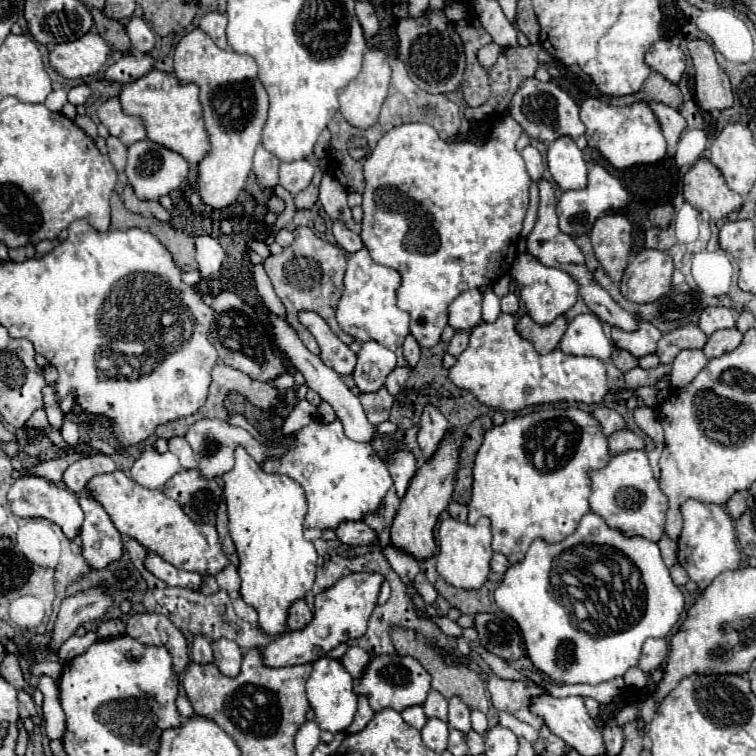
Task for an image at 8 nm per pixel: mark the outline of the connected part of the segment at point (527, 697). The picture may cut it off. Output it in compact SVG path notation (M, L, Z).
M492 676L488 690L492 696L492 704L498 710L504 710L504 712L516 716L518 720L534 726L536 730L540 730L544 726L542 718L532 714L530 706L538 694L548 694L546 688L542 688L538 684L526 684L522 680L502 680L498 676Z

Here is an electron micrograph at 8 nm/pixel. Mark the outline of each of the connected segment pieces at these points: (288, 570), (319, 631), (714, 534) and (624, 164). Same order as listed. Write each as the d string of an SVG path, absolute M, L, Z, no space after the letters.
M244 446L234 450L234 460L234 468L226 472L222 480L230 536L240 558L240 596L258 610L258 626L266 634L278 636L284 630L290 604L306 596L316 574L316 548L310 540L304 540L302 526L306 516L306 494L290 476L264 472L262 464L254 462Z
M356 572L338 580L332 588L316 594L314 600L314 618L302 630L294 630L292 634L278 636L264 648L264 664L266 666L296 666L306 662L316 662L326 656L332 648L352 638L360 638L366 632L366 624L370 612L376 606L380 586L384 576L378 572Z
M686 500L682 504L682 518L684 528L678 538L678 562L688 572L690 580L694 580L700 590L704 590L720 572L736 570L742 562L734 532L734 520L724 506L704 504L700 500Z
M588 98L580 106L580 120L586 126L588 146L598 148L614 168L622 170L636 164L652 164L666 156L666 140L648 102L612 106L600 98Z

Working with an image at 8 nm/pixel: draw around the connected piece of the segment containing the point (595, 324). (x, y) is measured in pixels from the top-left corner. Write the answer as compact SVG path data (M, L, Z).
M580 314L564 332L560 346L564 354L576 356L594 356L598 360L606 360L612 354L612 342L606 338L602 330L602 322L594 314Z

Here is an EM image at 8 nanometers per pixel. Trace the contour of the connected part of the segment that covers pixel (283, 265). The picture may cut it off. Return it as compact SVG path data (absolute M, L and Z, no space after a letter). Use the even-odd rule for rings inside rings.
M298 226L294 230L294 242L282 250L282 254L278 256L270 256L264 262L266 274L272 280L272 286L278 294L278 298L284 302L286 312L288 312L288 322L290 326L298 332L298 336L302 338L304 346L312 352L318 354L318 344L314 338L310 338L310 332L298 322L298 312L300 310L312 310L316 314L320 314L328 326L332 328L332 332L344 342L344 344L352 344L354 338L348 336L336 322L336 304L342 296L344 284L344 270L346 270L346 254L342 252L340 246L330 244L322 238L318 238L316 234L312 234L312 230L308 226Z

